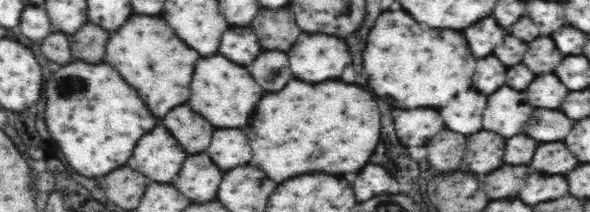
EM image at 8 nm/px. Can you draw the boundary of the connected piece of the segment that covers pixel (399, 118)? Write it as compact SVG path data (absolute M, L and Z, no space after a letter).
M410 109L410 111L392 111L396 123L396 135L406 147L426 145L438 131L444 129L442 117L432 109Z

